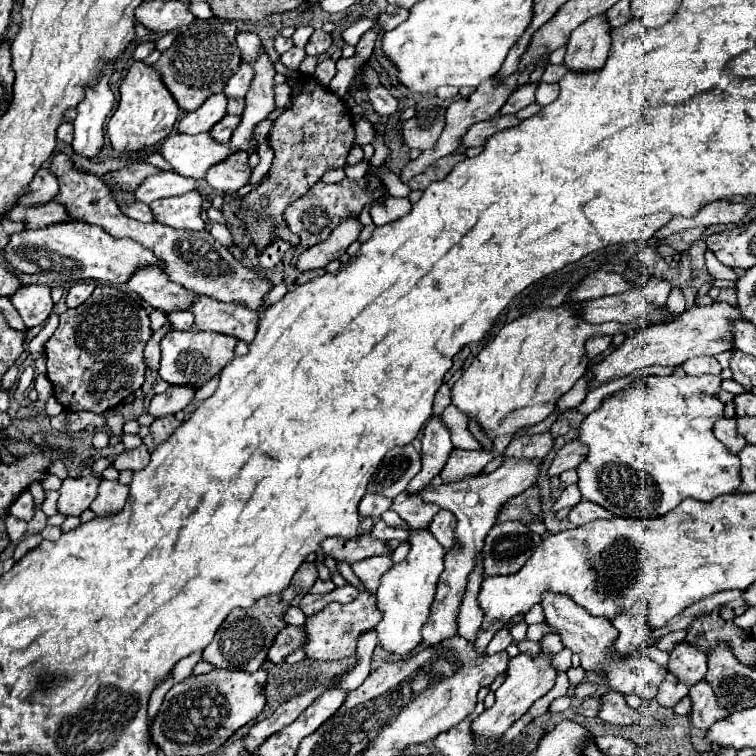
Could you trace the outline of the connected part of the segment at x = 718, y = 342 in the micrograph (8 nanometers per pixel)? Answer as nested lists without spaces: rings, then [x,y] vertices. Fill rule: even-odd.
[[[713,302],[709,306],[693,306],[693,308],[685,310],[681,316],[677,316],[675,320],[669,320],[667,324],[655,324],[651,328],[645,328],[639,334],[625,338],[625,342],[619,348],[615,348],[611,354],[607,354],[601,362],[591,364],[587,374],[595,374],[595,376],[589,384],[589,390],[595,390],[603,382],[611,382],[615,378],[629,376],[641,368],[677,366],[695,356],[717,356],[725,350],[731,350],[733,340],[735,340],[731,328],[733,328],[735,320],[743,320],[743,316],[739,316],[739,308],[735,308],[735,304]]]

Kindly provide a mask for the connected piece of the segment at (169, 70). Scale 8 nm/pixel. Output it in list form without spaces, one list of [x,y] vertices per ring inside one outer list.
[[[195,22],[191,24],[191,28],[177,30],[173,46],[165,50],[161,58],[153,64],[183,112],[191,112],[199,108],[211,94],[223,92],[227,80],[237,72],[241,64],[241,54],[235,36],[237,26],[233,22]]]

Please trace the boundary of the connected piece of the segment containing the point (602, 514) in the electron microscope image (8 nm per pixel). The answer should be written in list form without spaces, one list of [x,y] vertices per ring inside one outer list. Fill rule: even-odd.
[[[581,500],[581,502],[569,512],[569,520],[571,520],[575,526],[587,524],[587,522],[591,522],[591,520],[599,520],[599,518],[609,520],[609,518],[613,518],[613,514],[607,512],[605,508],[601,508],[599,504],[585,502],[585,500]]]

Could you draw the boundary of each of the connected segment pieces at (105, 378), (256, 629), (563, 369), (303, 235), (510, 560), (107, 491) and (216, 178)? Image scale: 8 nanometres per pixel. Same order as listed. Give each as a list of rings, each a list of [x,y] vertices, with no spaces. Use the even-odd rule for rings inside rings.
[[[97,286],[87,302],[59,316],[59,328],[45,344],[47,376],[53,382],[55,398],[67,410],[101,414],[115,408],[145,382],[143,350],[149,338],[147,310],[119,288]]]
[[[303,562],[299,566],[299,572],[295,572],[295,576],[291,578],[289,588],[285,588],[283,592],[275,594],[275,596],[265,596],[263,600],[257,600],[251,608],[243,610],[243,608],[235,608],[225,622],[221,624],[221,628],[217,630],[213,642],[203,650],[203,660],[211,662],[215,668],[225,668],[225,670],[245,670],[245,672],[257,672],[259,668],[263,668],[265,660],[267,660],[267,650],[273,642],[273,638],[277,636],[277,632],[285,626],[283,622],[283,614],[289,608],[291,600],[301,594],[307,592],[307,588],[313,586],[313,582],[317,580],[317,568],[315,564]]]
[[[557,306],[557,308],[539,308],[533,310],[527,316],[521,316],[513,320],[511,324],[505,324],[495,340],[485,346],[473,360],[473,364],[463,372],[461,380],[457,380],[451,388],[451,402],[457,410],[461,410],[469,420],[475,420],[481,430],[489,436],[489,440],[495,440],[501,434],[517,436],[521,430],[535,426],[543,422],[557,406],[559,398],[573,388],[573,384],[585,374],[589,360],[585,356],[585,340],[599,334],[617,334],[625,330],[623,324],[617,322],[605,322],[605,324],[587,324],[583,322],[569,306]]]
[[[367,178],[361,180],[341,180],[337,184],[325,184],[325,182],[317,182],[309,192],[305,192],[299,200],[295,200],[295,204],[291,204],[285,212],[285,224],[291,232],[295,232],[301,238],[301,246],[303,248],[311,248],[323,240],[329,238],[329,234],[345,220],[345,218],[357,218],[361,214],[361,210],[367,204],[373,204],[375,200],[379,200],[381,196],[385,196],[387,190],[385,186],[379,186],[379,190],[369,192],[367,190]]]
[[[503,522],[491,528],[483,546],[485,576],[513,574],[529,560],[541,536],[521,522]]]
[[[103,480],[99,484],[99,494],[91,504],[91,510],[95,516],[113,516],[115,512],[121,512],[129,496],[129,488],[119,484],[119,482],[109,482]]]
[[[235,152],[225,162],[213,166],[207,172],[207,182],[211,188],[215,188],[219,192],[233,194],[239,188],[243,188],[245,184],[249,184],[251,172],[253,172],[253,168],[249,168],[249,164],[247,164],[247,152]]]

